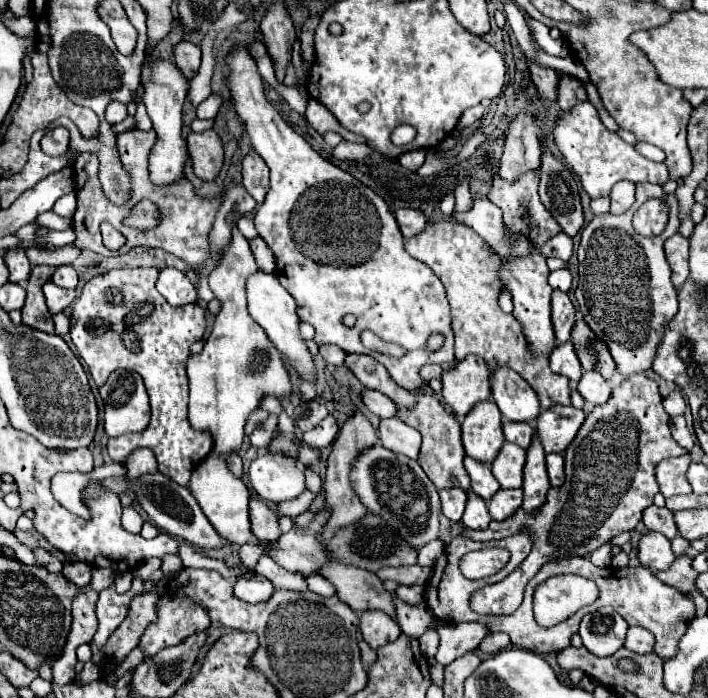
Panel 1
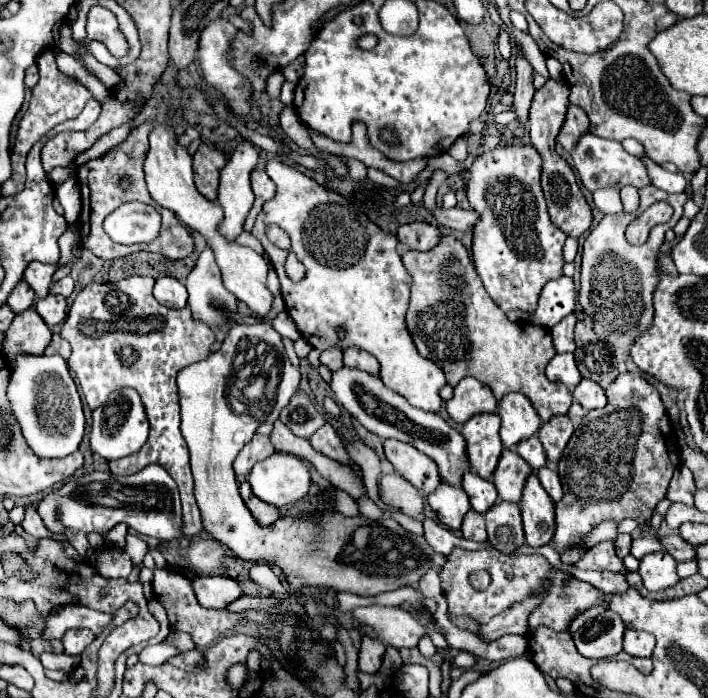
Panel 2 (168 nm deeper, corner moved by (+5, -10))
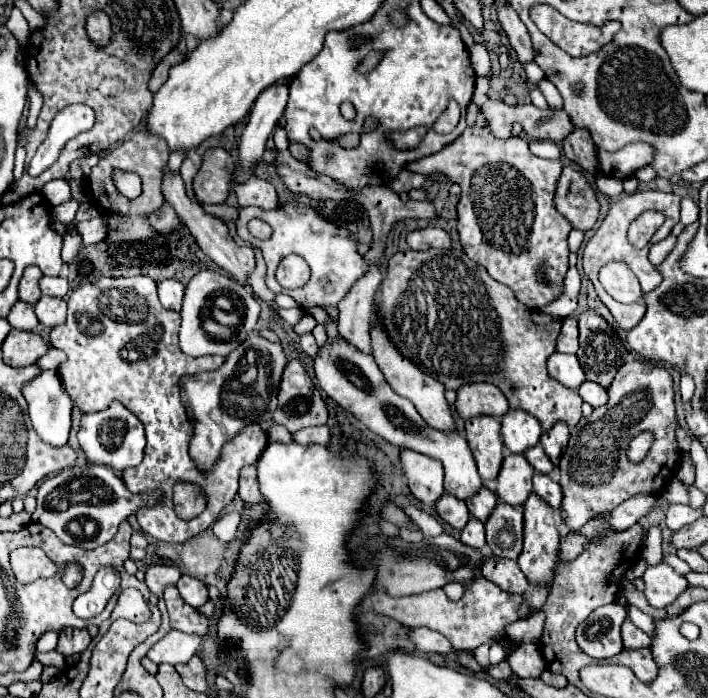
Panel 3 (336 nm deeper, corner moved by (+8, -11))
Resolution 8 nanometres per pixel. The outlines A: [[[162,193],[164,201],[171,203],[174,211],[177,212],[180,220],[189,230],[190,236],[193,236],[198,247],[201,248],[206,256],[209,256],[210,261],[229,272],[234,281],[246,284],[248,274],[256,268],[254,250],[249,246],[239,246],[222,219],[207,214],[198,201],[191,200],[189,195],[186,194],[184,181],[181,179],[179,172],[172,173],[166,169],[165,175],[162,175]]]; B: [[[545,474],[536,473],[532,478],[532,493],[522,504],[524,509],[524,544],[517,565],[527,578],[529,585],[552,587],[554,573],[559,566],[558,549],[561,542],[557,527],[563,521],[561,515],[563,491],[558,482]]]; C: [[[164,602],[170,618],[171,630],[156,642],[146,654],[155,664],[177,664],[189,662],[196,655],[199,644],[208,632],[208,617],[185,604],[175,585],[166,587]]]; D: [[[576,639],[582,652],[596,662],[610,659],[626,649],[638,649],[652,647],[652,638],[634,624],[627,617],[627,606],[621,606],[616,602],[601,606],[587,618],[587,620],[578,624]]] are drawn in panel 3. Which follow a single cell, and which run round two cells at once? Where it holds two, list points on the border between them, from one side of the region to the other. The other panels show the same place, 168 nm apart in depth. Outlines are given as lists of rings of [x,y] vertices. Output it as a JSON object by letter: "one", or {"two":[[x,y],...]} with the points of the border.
{"A":"one","B":{"two":[[532,493],[534,492],[550,507],[559,511]]},"C":{"two":[[171,629],[195,633],[200,636]]},"D":{"two":[[626,615],[620,625],[620,635],[624,647]]}}

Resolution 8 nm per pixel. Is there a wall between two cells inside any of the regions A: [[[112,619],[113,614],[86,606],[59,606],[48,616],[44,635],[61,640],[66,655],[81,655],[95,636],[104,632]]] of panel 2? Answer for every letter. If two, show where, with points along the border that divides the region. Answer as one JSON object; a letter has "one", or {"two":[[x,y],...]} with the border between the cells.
{"A":{"two":[[94,636],[86,627],[70,627],[60,637],[61,639]]}}

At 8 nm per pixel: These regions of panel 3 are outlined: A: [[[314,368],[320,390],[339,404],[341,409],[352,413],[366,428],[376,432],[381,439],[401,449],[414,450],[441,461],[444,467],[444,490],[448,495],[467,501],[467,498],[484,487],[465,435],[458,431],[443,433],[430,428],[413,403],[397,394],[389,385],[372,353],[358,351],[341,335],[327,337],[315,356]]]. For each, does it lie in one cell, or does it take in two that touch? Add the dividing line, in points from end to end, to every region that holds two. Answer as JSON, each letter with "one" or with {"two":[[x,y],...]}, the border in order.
{"A":"one"}

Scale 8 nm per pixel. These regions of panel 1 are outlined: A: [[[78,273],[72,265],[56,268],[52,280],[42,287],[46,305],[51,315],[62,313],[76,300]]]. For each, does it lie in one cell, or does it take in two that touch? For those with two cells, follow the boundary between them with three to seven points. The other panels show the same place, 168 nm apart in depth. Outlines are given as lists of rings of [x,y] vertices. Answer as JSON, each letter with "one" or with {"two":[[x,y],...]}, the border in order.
{"A":{"two":[[51,282],[65,288],[75,289]]}}

